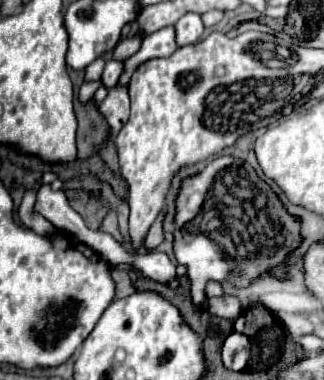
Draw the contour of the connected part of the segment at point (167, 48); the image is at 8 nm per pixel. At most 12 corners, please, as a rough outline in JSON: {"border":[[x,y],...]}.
{"border":[[174,26],[160,28],[142,40],[126,60],[120,84],[128,84],[142,62],[176,52]]}

